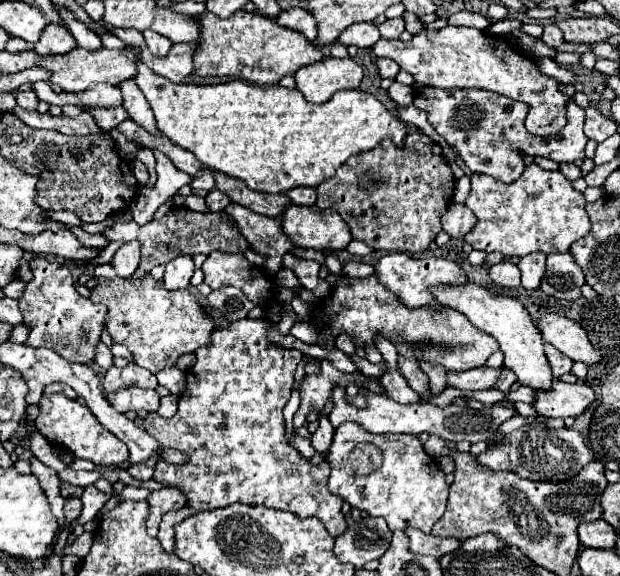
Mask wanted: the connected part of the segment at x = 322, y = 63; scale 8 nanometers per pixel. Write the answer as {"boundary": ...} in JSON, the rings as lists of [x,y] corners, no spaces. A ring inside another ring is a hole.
{"boundary":[[[323,58],[319,62],[307,64],[295,72],[297,88],[305,96],[307,102],[323,104],[327,102],[337,90],[345,88],[359,88],[363,78],[363,70],[351,58]]]}

